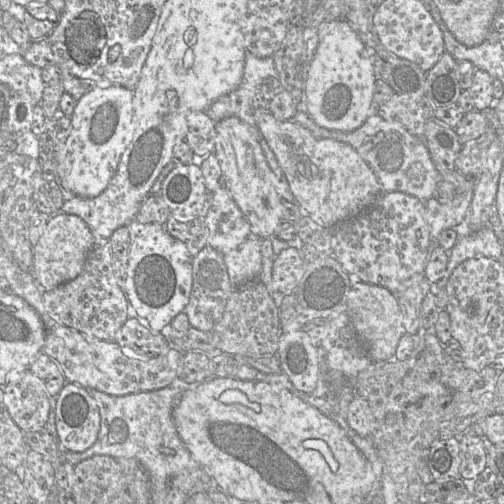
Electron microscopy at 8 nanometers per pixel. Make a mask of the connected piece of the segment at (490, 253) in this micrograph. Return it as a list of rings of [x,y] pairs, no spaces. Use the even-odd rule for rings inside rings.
[[[483,226],[465,236],[460,236],[448,253],[449,262],[443,277],[435,283],[430,283],[430,292],[435,296],[441,289],[446,289],[452,272],[465,260],[475,257],[488,257],[501,261],[502,242],[489,226]]]

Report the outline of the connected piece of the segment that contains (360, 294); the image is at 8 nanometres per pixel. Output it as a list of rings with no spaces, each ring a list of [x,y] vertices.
[[[362,281],[352,284],[346,303],[348,314],[361,343],[374,362],[394,359],[400,338],[406,333],[395,294],[387,288]]]

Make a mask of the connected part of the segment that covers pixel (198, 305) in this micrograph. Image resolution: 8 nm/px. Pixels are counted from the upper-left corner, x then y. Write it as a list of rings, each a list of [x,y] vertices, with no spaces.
[[[206,245],[193,257],[193,287],[184,311],[190,325],[199,330],[211,332],[221,319],[235,288],[230,281],[222,256],[210,245]]]

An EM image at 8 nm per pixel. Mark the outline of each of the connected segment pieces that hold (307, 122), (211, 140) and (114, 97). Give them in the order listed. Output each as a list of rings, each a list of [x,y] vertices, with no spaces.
[[[300,110],[289,121],[312,137],[326,137],[323,139],[352,147],[376,174],[381,193],[399,191],[423,201],[436,195],[440,172],[436,169],[424,140],[411,134],[401,123],[372,115],[358,129],[342,132],[321,127],[307,111]]]
[[[205,111],[191,112],[187,116],[188,132],[185,141],[194,154],[206,157],[215,147],[216,123]]]
[[[95,85],[87,90],[76,102],[71,115],[71,131],[62,149],[62,163],[59,164],[62,187],[84,198],[99,196],[115,175],[133,133],[133,89]]]

